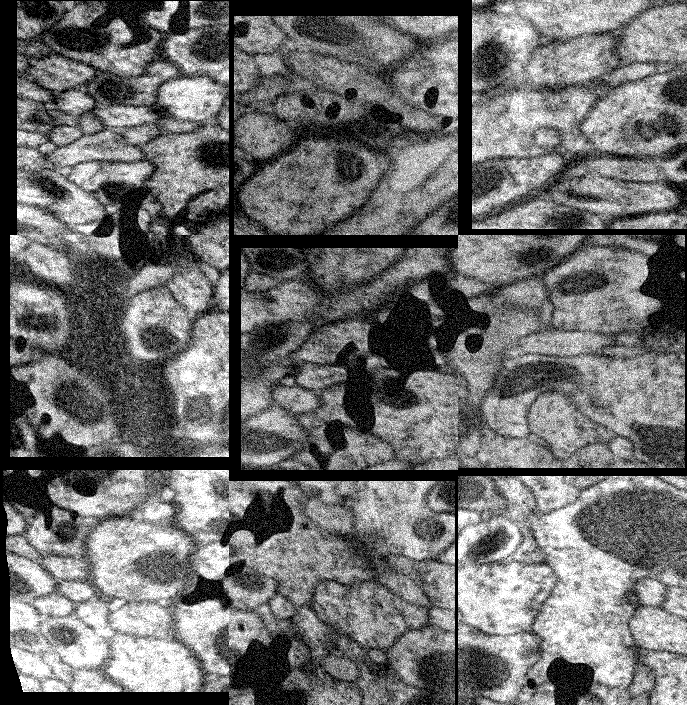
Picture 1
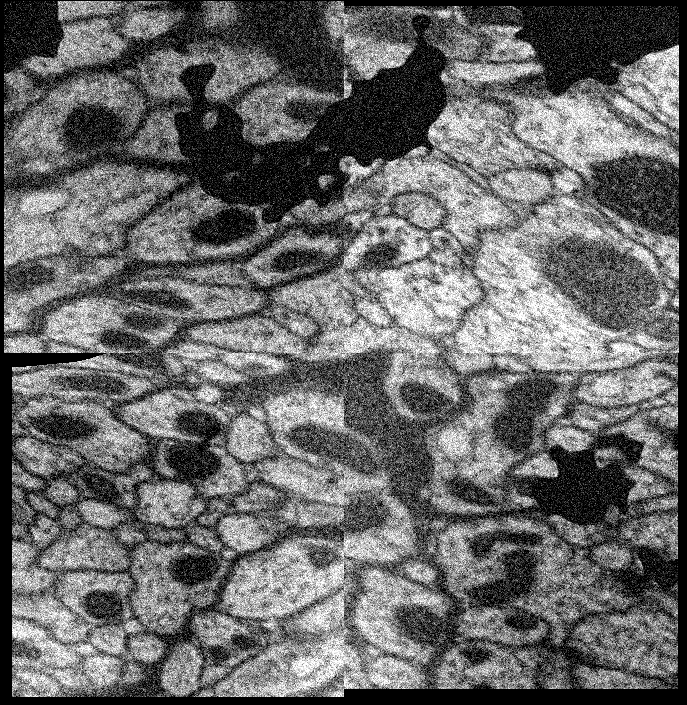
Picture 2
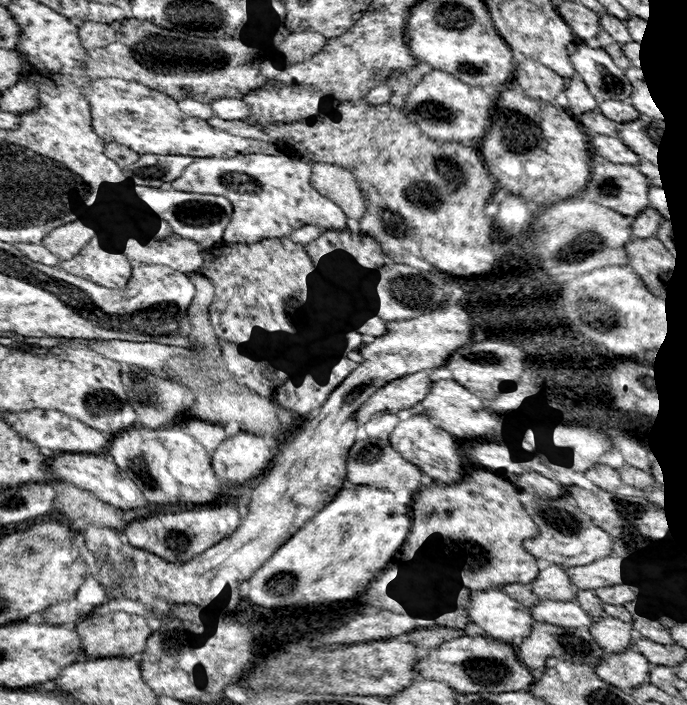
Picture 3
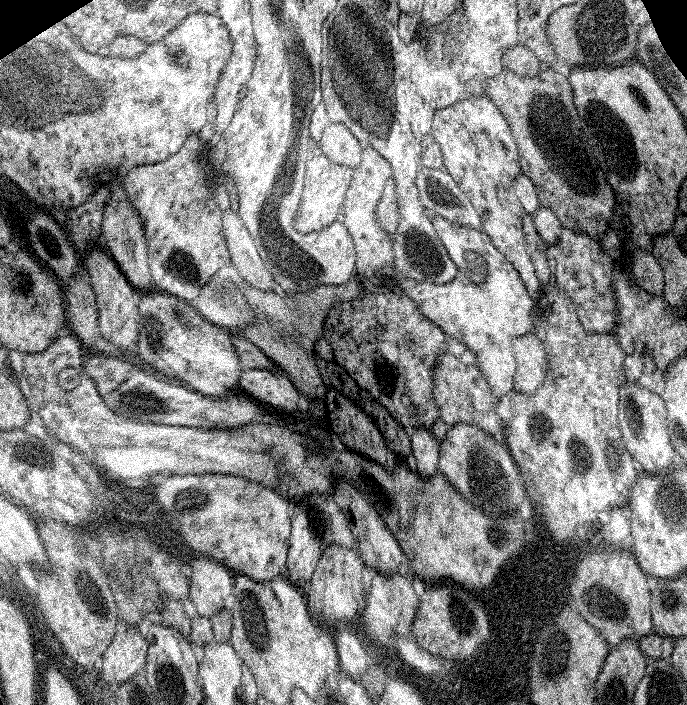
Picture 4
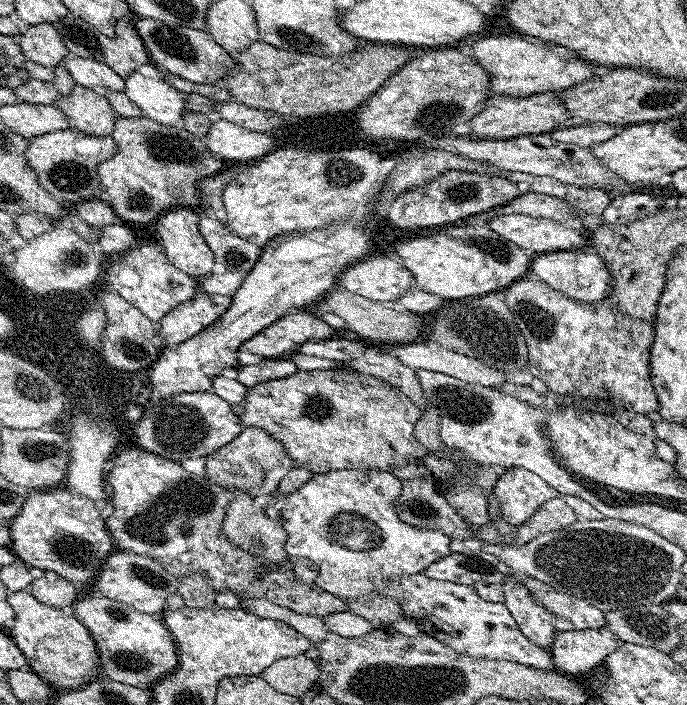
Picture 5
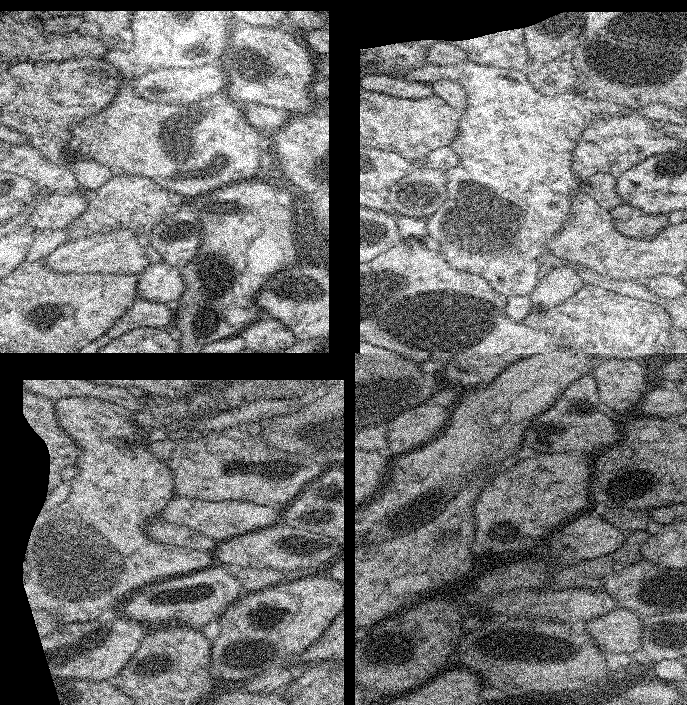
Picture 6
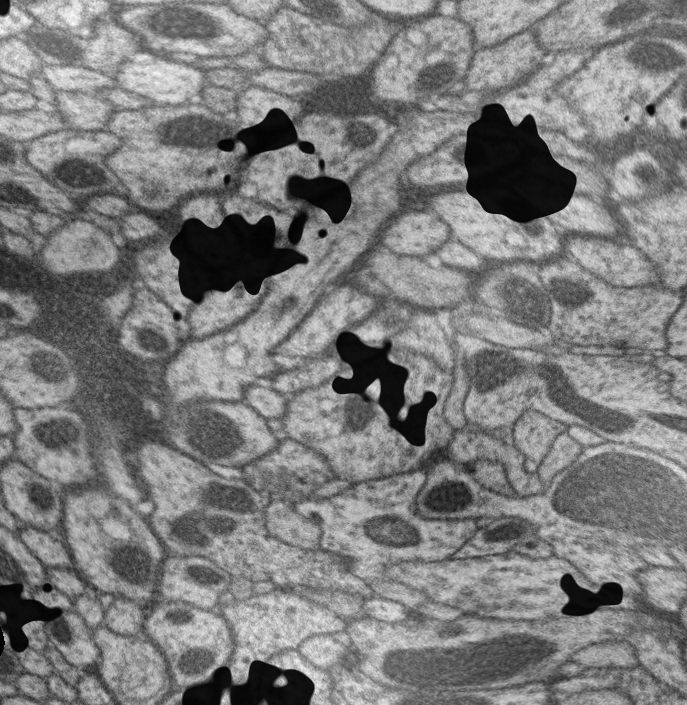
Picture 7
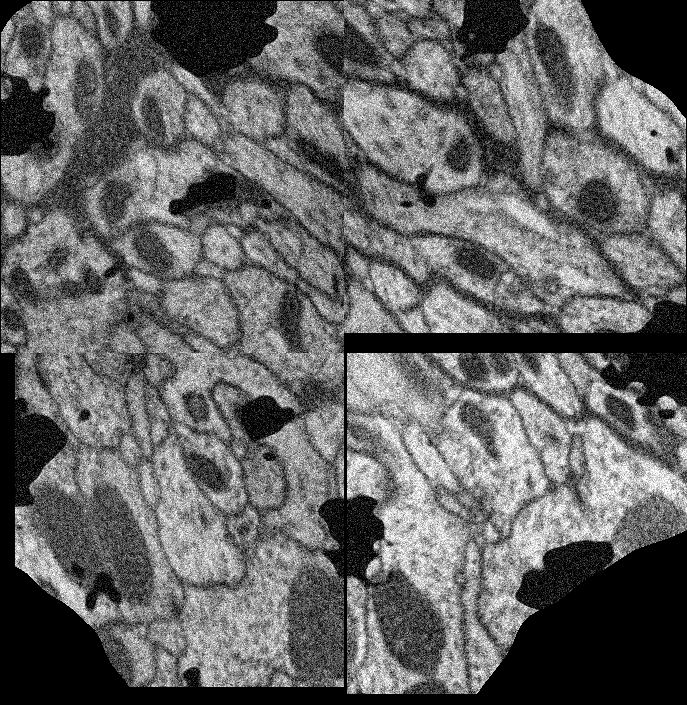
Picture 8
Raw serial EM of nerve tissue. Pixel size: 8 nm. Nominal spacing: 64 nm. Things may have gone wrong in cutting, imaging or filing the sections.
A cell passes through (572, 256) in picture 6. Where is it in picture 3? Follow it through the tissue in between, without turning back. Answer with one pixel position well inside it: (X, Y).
(186, 254)

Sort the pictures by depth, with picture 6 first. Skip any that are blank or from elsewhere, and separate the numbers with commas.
6, 2, 8, 1, 4, 3, 7, 5

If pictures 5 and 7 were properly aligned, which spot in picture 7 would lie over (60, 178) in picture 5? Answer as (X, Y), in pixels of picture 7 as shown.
(62, 175)

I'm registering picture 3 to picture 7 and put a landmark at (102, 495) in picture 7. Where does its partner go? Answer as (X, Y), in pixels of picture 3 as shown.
(541, 203)

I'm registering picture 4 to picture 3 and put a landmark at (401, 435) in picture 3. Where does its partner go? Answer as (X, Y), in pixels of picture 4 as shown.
(336, 554)

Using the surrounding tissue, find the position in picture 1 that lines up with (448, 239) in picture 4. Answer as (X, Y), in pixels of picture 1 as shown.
(463, 518)

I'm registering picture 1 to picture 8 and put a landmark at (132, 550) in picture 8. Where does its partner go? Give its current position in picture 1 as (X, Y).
(470, 662)

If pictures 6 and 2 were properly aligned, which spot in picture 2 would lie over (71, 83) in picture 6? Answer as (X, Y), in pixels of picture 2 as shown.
(610, 645)

